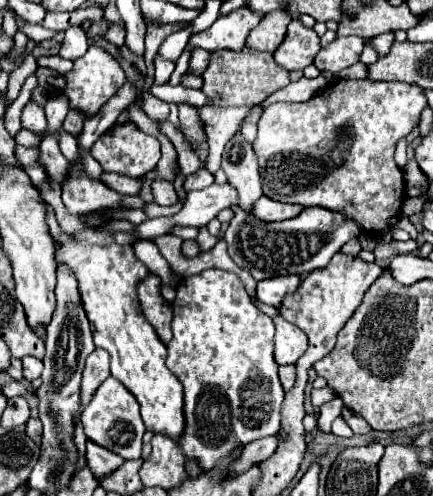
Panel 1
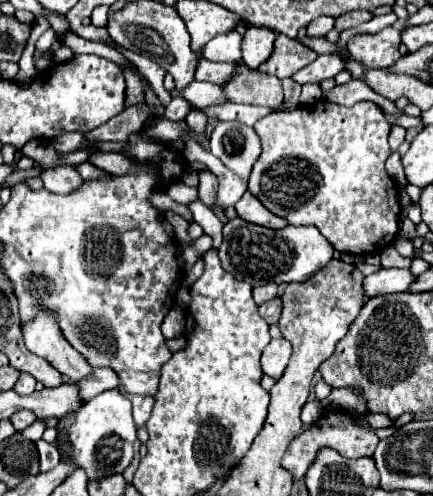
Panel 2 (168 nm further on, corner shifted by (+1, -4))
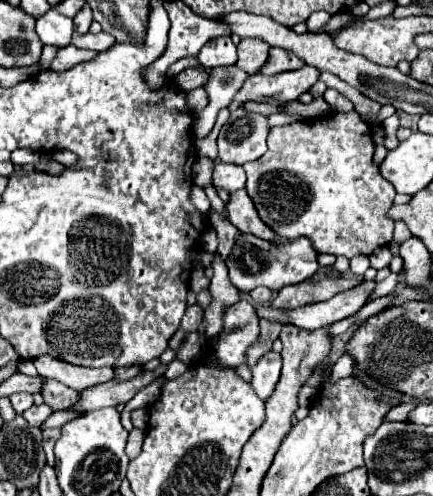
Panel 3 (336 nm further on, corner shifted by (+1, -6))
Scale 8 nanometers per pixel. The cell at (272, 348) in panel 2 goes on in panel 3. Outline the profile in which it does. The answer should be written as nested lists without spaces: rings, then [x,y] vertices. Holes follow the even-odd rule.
[[[268,351],[264,357],[258,359],[256,367],[252,369],[252,387],[258,393],[260,399],[266,399],[272,391],[274,385],[280,379],[280,369],[282,369],[282,355],[276,351]]]

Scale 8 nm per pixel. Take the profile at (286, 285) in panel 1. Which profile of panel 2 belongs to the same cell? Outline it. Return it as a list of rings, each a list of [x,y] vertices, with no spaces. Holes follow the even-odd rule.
[[[260,285],[260,287],[254,287],[254,301],[258,305],[262,305],[262,303],[274,299],[276,297],[276,289],[278,289],[278,285]]]

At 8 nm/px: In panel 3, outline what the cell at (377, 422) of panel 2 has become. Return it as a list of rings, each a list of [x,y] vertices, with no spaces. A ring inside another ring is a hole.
[[[401,403],[399,406],[393,407],[383,418],[383,423],[406,421],[410,411],[414,409],[413,403]]]

